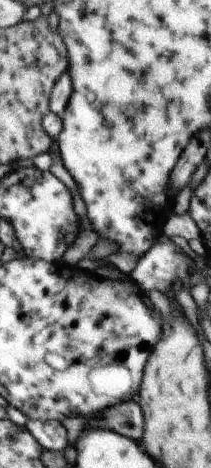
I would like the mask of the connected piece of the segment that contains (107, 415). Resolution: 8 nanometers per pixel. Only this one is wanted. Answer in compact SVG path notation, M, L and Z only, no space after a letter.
M126 401L120 405L110 406L102 410L99 414L90 415L86 418L86 430L110 429L116 431L132 441L142 439L142 427L144 427L144 417L140 411L140 405L134 401Z

